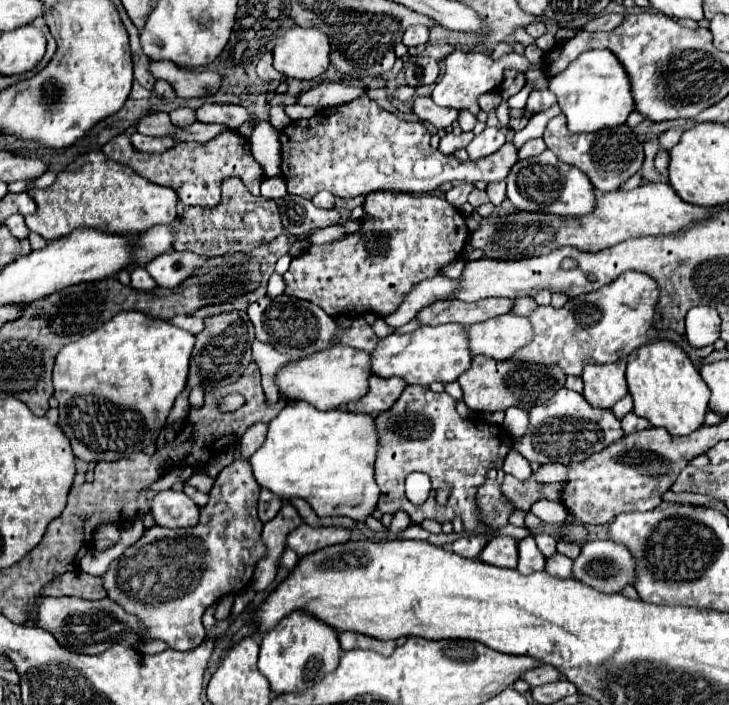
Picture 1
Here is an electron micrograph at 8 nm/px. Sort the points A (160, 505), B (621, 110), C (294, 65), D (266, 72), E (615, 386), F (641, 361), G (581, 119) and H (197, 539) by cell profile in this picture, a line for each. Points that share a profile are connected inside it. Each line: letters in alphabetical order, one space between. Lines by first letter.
A
B G
C
D
E
F
H

